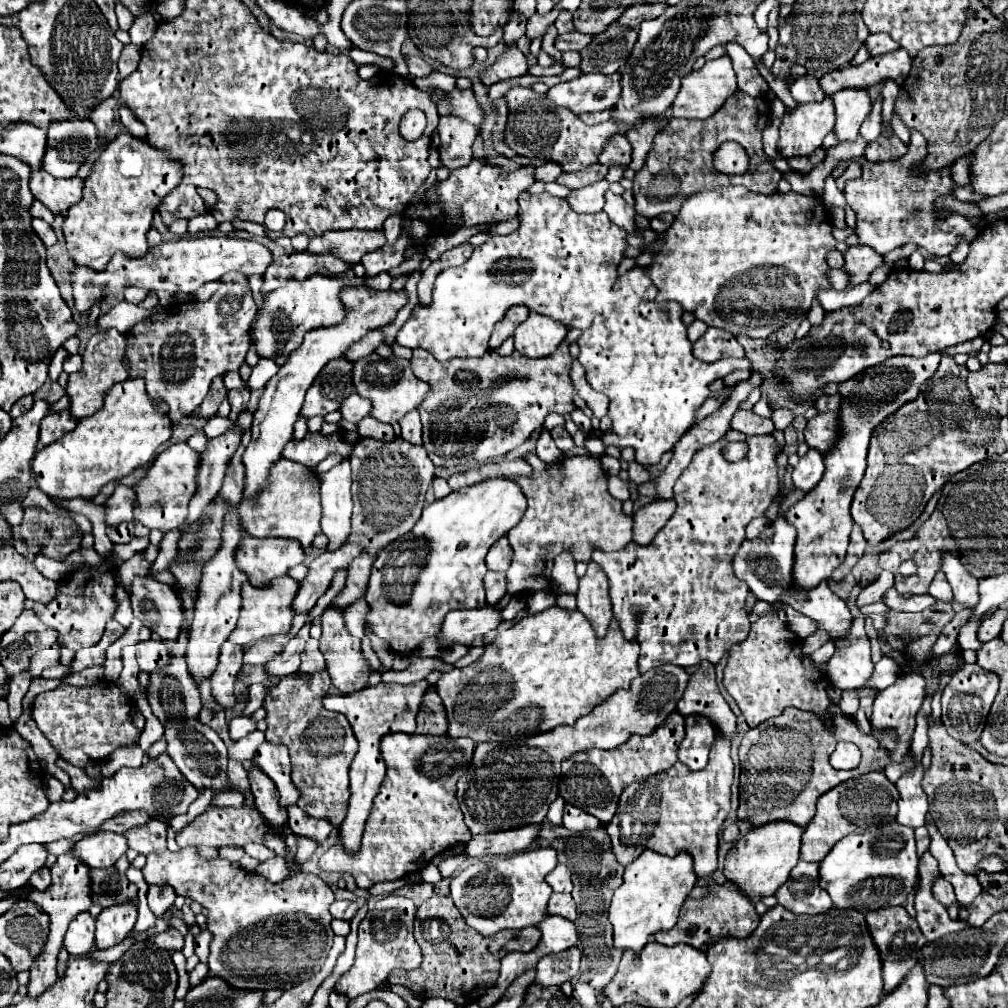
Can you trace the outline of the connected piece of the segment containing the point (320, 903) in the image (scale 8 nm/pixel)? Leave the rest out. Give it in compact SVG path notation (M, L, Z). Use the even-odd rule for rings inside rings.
M185 847L177 853L157 851L147 855L143 875L147 883L169 885L175 889L177 895L191 897L209 911L207 925L209 931L215 935L211 941L211 955L207 963L209 975L223 975L223 979L227 979L231 987L257 987L267 991L279 985L289 987L291 983L309 979L321 969L333 945L329 905L335 901L335 897L329 885L317 875L299 873L281 883L271 883L261 875L247 873L243 869L233 869L227 859L201 859L195 853L195 847Z

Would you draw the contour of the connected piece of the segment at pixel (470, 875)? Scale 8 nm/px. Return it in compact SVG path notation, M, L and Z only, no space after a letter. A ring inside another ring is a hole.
M539 847L533 851L523 851L513 857L501 857L493 865L479 867L479 871L473 871L473 865L461 871L451 881L451 897L455 905L459 907L459 913L463 915L465 923L479 931L483 937L491 937L497 931L503 929L523 929L531 925L539 925L543 919L547 919L547 903L551 897L551 887L545 883L545 875L553 871L557 865L555 849L551 847Z

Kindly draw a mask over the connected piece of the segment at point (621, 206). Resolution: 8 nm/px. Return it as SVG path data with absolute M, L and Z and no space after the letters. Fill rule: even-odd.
M607 191L605 193L605 207L603 207L603 211L609 215L609 219L617 227L623 227L625 231L633 233L633 229L635 229L635 209L631 205L627 205L621 195L615 195L615 193Z

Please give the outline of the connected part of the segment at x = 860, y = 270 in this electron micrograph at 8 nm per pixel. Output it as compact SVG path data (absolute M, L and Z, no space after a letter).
M867 245L849 247L847 253L843 253L843 257L845 257L845 269L851 273L851 283L849 285L863 283L863 281L867 281L871 277L871 273L877 267L885 267L883 255L877 255Z

